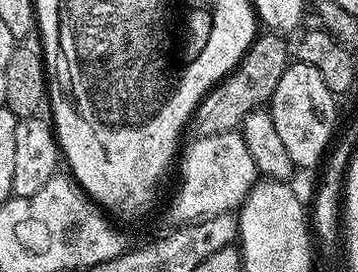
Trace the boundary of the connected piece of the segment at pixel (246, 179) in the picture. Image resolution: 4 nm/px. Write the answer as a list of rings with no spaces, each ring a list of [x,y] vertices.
[[[240,131],[211,134],[211,138],[198,136],[188,142],[189,149],[186,152],[184,149],[179,156],[181,181],[169,204],[169,216],[174,220],[172,223],[180,226],[215,214],[236,213],[259,179],[257,163],[251,156],[251,150],[247,150],[247,142]]]

